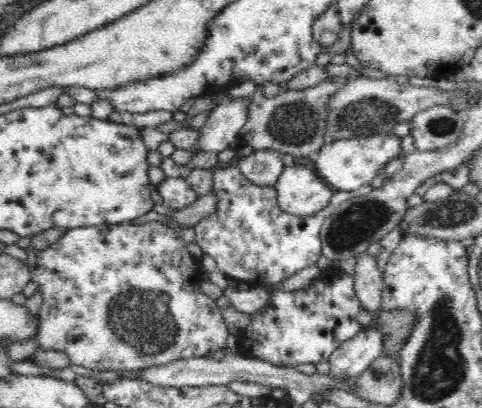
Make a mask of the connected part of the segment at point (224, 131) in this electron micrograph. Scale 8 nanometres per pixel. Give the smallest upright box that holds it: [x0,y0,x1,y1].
[198,98,251,153]

